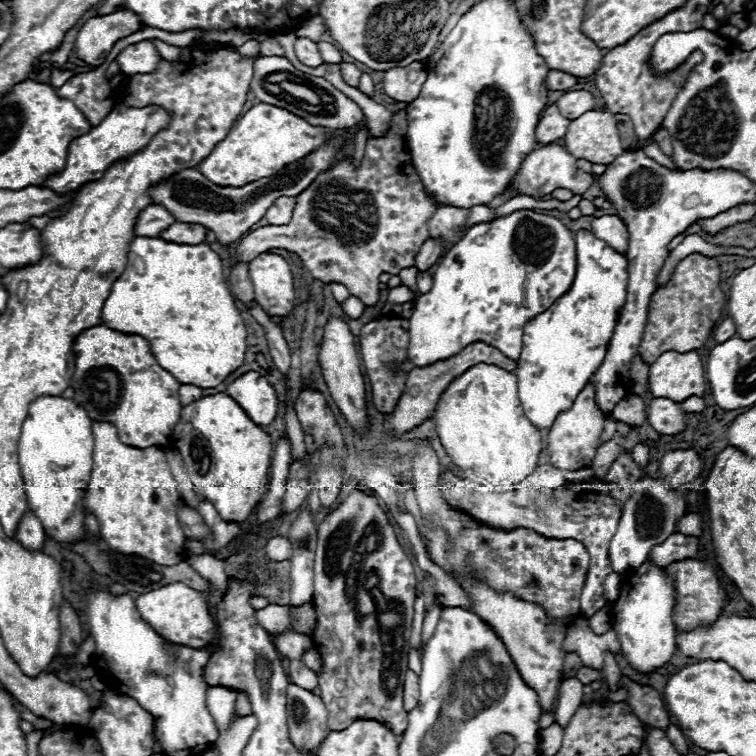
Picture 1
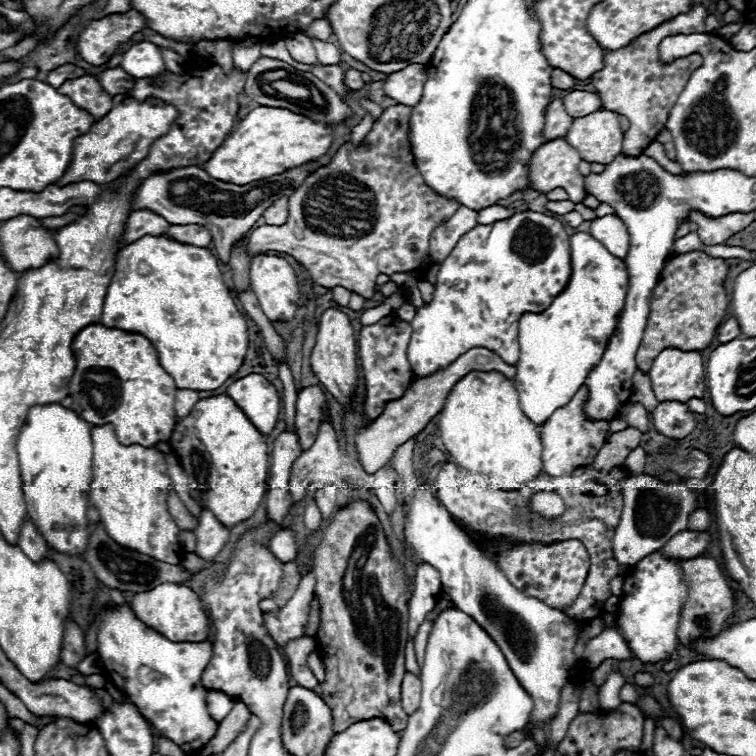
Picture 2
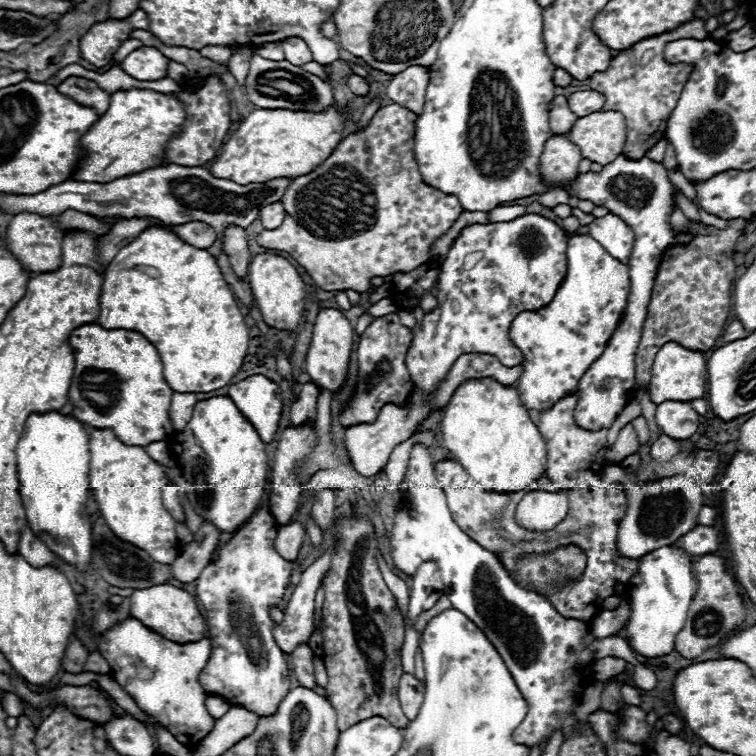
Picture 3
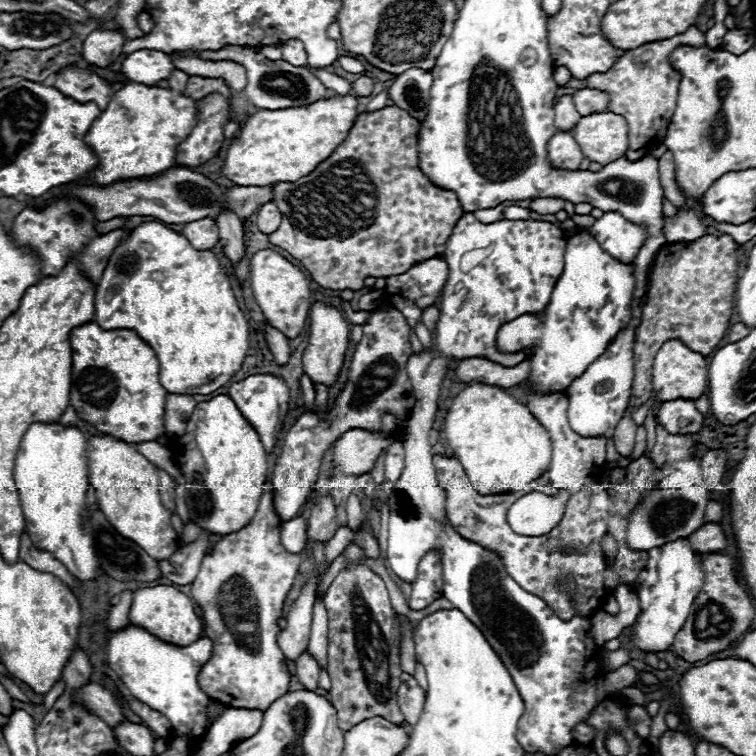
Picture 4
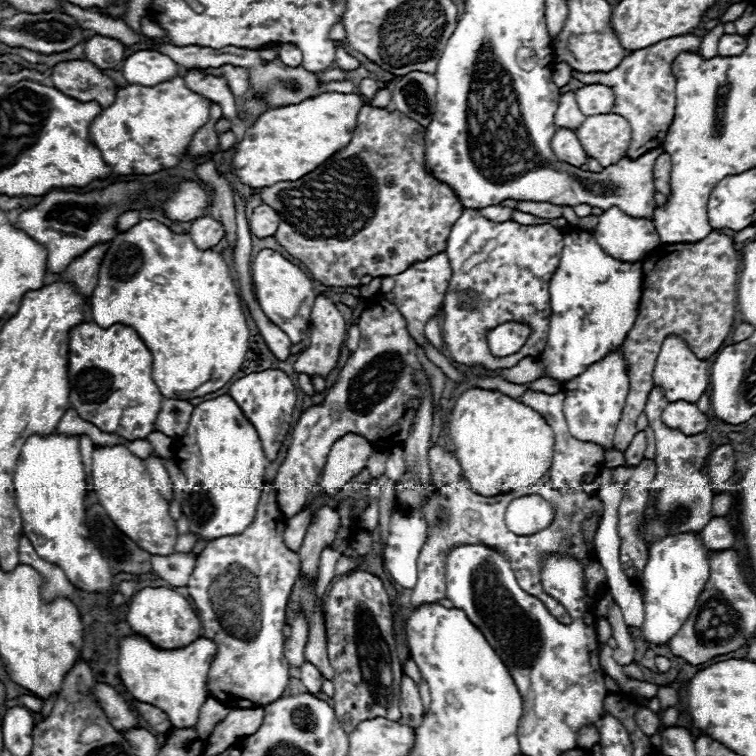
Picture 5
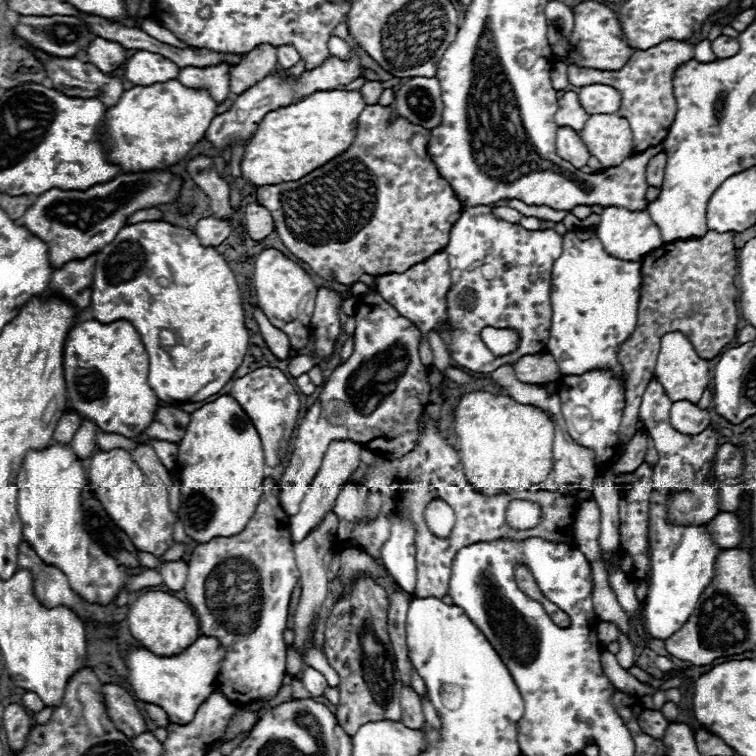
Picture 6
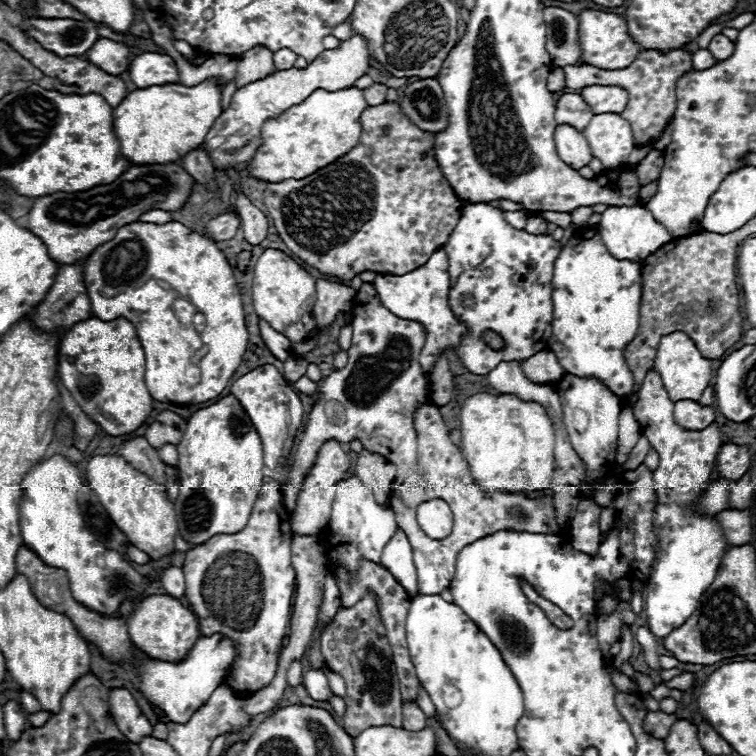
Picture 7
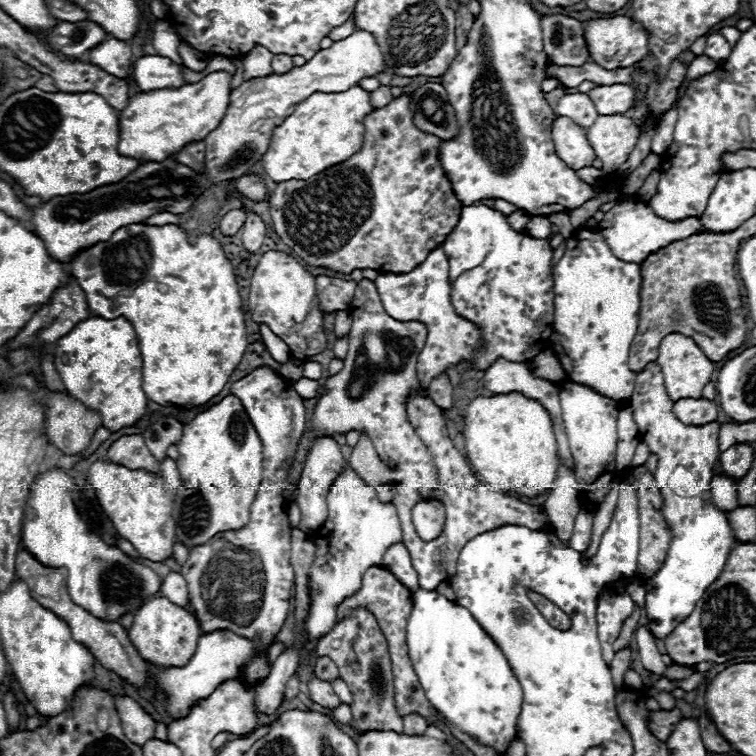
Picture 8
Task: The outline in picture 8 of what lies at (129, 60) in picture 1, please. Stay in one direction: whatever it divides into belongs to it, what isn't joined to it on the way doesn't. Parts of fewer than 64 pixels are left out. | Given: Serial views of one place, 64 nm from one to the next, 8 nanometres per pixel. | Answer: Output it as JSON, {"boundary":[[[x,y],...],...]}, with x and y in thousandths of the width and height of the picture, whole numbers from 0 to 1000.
{"boundary":[[[188,74],[177,85],[177,106],[190,119],[238,116],[246,111],[241,90],[217,74]]]}

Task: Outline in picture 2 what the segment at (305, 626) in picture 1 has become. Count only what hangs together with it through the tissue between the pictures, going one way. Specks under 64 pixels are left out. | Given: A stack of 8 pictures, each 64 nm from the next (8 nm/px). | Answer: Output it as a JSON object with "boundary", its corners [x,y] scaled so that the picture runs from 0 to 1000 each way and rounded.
{"boundary":[[[413,795],[407,827],[405,829],[406,840],[417,843],[418,836],[422,831],[422,825],[423,825],[423,799],[421,795]]]}

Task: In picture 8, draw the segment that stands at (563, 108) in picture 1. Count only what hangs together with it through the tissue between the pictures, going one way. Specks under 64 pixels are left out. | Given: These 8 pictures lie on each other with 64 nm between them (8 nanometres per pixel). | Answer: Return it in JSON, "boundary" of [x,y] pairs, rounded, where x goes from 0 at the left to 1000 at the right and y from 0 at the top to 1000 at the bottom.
{"boundary":[[[810,111],[810,114],[788,114],[778,122],[786,132],[786,140],[794,151],[807,153],[812,148],[831,148],[839,138],[839,116],[831,111]]]}

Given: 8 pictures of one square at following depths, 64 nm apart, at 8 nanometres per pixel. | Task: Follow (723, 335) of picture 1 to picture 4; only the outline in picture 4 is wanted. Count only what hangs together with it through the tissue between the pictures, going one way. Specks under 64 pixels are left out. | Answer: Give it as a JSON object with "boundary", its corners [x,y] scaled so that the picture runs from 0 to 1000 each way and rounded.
{"boundary":[[[976,426],[976,429],[971,429],[971,431],[966,434],[966,439],[963,439],[963,450],[966,450],[966,452],[976,452],[976,450],[987,447],[989,442],[992,442],[992,434]]]}

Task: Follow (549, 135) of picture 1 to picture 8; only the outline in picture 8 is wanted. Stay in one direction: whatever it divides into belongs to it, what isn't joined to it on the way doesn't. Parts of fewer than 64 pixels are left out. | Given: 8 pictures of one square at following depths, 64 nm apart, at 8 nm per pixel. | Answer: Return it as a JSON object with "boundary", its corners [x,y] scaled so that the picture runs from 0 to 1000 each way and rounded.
{"boundary":[[[767,122],[743,127],[735,148],[738,148],[738,153],[754,153],[762,164],[770,164],[772,169],[780,169],[791,156],[791,148],[788,148],[780,127],[767,124]]]}

